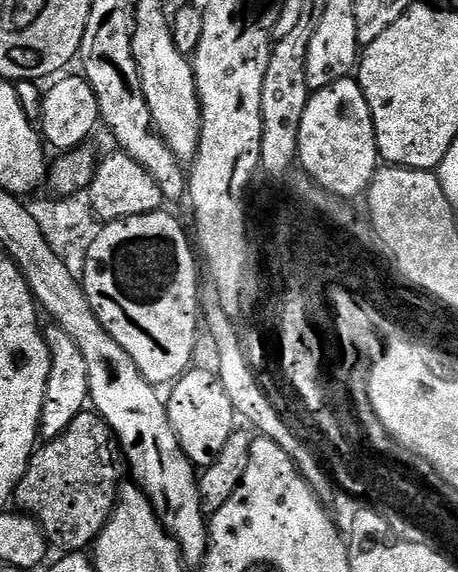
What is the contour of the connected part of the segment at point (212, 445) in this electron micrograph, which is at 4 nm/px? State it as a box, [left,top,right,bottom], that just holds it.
[167,368,238,471]

